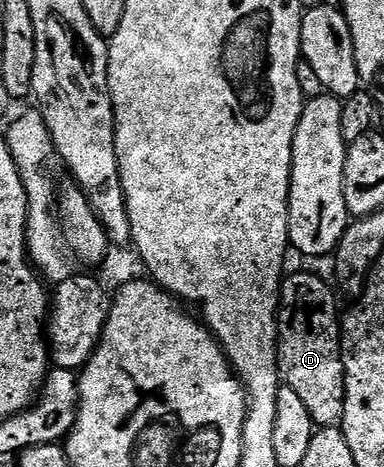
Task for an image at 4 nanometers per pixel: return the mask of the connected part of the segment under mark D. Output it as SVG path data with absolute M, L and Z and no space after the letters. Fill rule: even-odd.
M298 270L282 280L281 302L278 308L277 366L284 386L295 390L315 421L322 426L334 426L345 408L345 362L341 352L341 313L337 311L337 297L332 284L319 276Z

